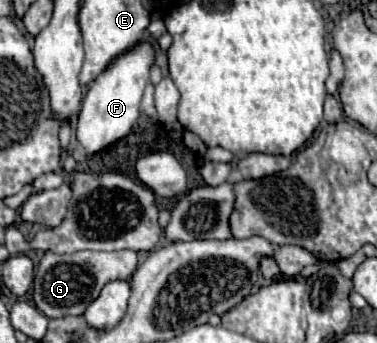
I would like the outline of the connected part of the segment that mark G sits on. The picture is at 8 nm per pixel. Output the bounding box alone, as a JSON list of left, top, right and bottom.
[33,250,139,318]

